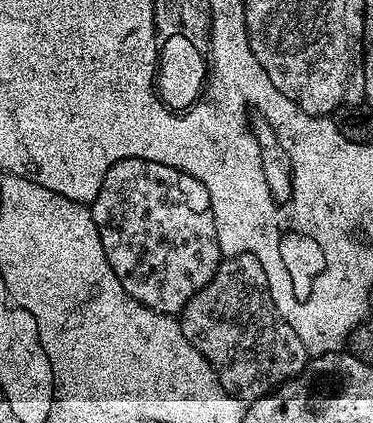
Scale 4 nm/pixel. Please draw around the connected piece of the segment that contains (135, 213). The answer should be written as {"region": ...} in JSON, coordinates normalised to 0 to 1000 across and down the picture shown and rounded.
{"region":[[[324,376],[287,400],[265,466],[244,482],[249,520],[276,570],[276,598],[287,598],[287,617],[308,636],[308,655],[319,655],[330,683],[394,730],[466,749],[483,747],[501,712],[566,664],[598,610],[568,508],[507,482],[485,430],[488,416],[466,395],[426,390],[426,381]]]}

